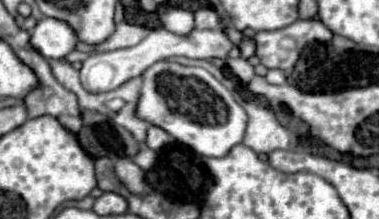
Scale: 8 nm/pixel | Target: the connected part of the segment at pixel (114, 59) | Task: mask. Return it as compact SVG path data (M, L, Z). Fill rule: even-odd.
M158 28L158 30L152 30L136 46L88 56L82 62L80 80L82 80L82 86L90 92L108 92L108 90L118 88L122 82L126 82L126 78L134 78L134 76L142 74L148 66L152 66L158 60L166 60L172 56L188 56L188 58L202 58L202 60L204 58L228 60L228 52L232 46L234 44L226 38L226 34L222 30L192 30L188 36L178 36L178 34L172 34L164 28Z

